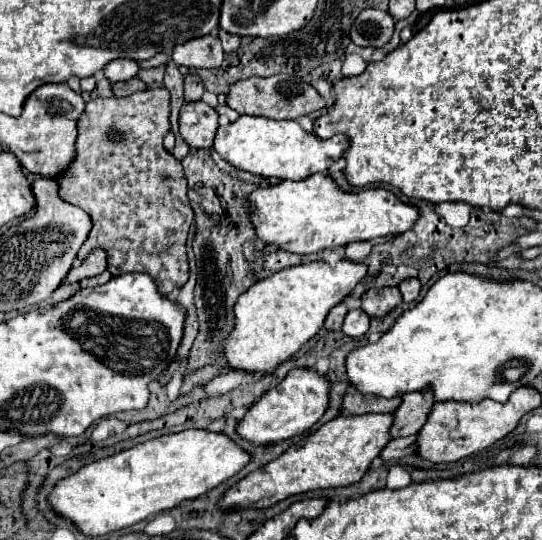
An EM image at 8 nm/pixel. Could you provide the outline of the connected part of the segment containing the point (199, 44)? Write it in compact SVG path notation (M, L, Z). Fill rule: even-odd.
M206 35L204 39L192 39L174 47L172 61L176 65L186 65L188 69L218 69L224 61L224 49L216 35Z

